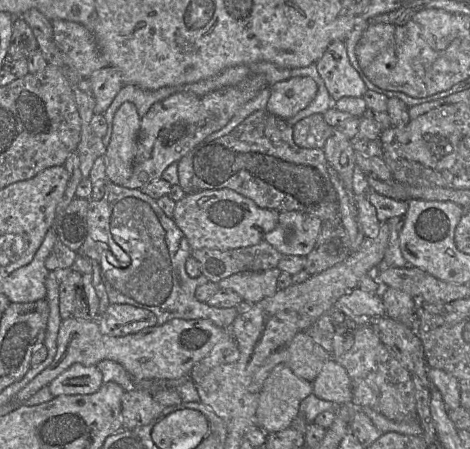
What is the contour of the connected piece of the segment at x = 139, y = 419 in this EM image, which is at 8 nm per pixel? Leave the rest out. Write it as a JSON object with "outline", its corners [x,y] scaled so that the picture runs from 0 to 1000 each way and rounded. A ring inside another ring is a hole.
{"outline":[[[302,864],[266,871],[260,884],[260,949],[285,958],[317,944],[338,927],[349,904],[328,891],[326,878]]]}

